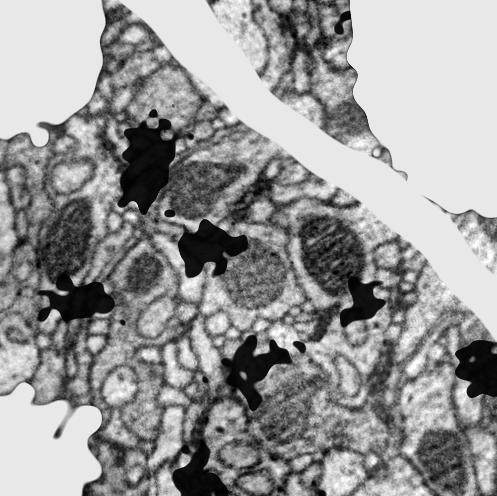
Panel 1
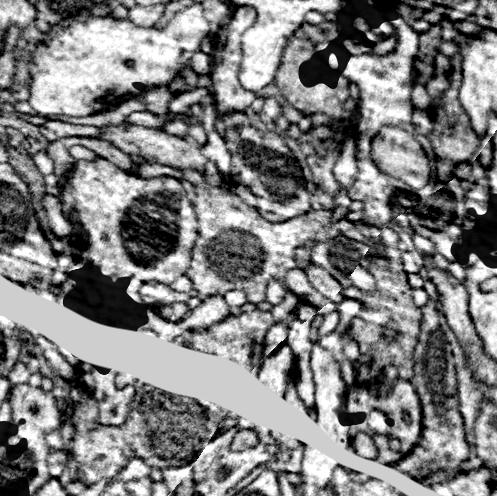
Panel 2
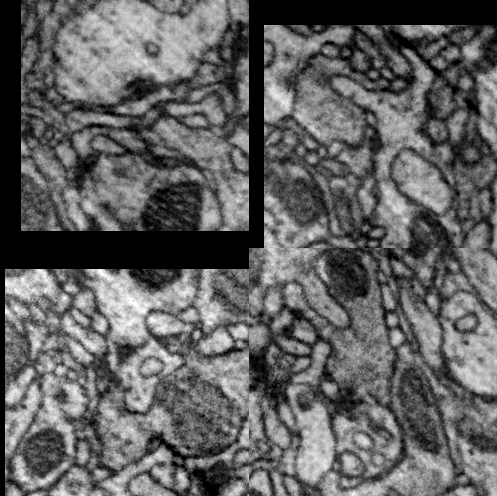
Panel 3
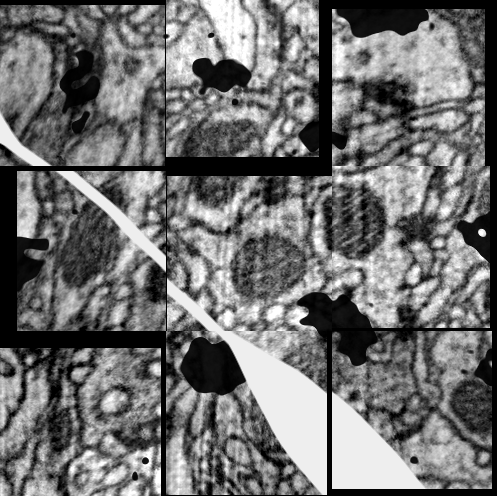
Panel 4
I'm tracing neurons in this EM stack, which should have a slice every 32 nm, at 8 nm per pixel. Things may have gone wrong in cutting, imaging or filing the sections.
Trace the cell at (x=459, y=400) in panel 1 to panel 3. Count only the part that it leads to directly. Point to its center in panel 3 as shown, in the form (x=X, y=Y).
(x=16, y=391)

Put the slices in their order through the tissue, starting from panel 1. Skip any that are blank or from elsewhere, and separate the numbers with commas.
1, 4, 2, 3

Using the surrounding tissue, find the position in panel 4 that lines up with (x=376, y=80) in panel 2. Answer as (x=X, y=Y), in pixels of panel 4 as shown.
(x=137, y=71)

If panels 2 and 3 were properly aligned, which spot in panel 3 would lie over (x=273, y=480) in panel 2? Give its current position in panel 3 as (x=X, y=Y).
(x=266, y=480)

